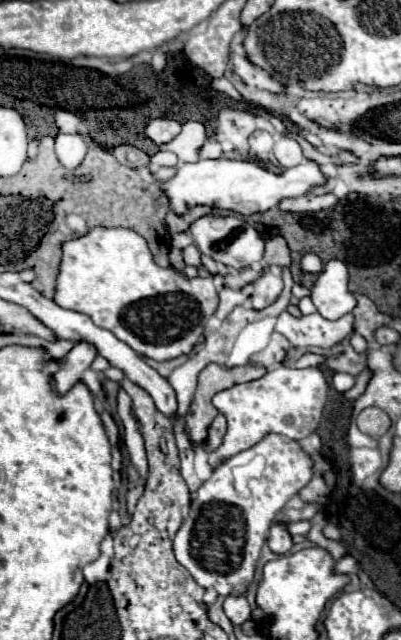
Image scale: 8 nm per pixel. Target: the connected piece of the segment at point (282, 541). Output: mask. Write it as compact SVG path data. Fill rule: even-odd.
M277 519L271 523L271 529L269 529L269 539L267 539L267 545L271 547L271 551L275 553L289 553L291 547L293 547L293 537L289 533L289 523Z

